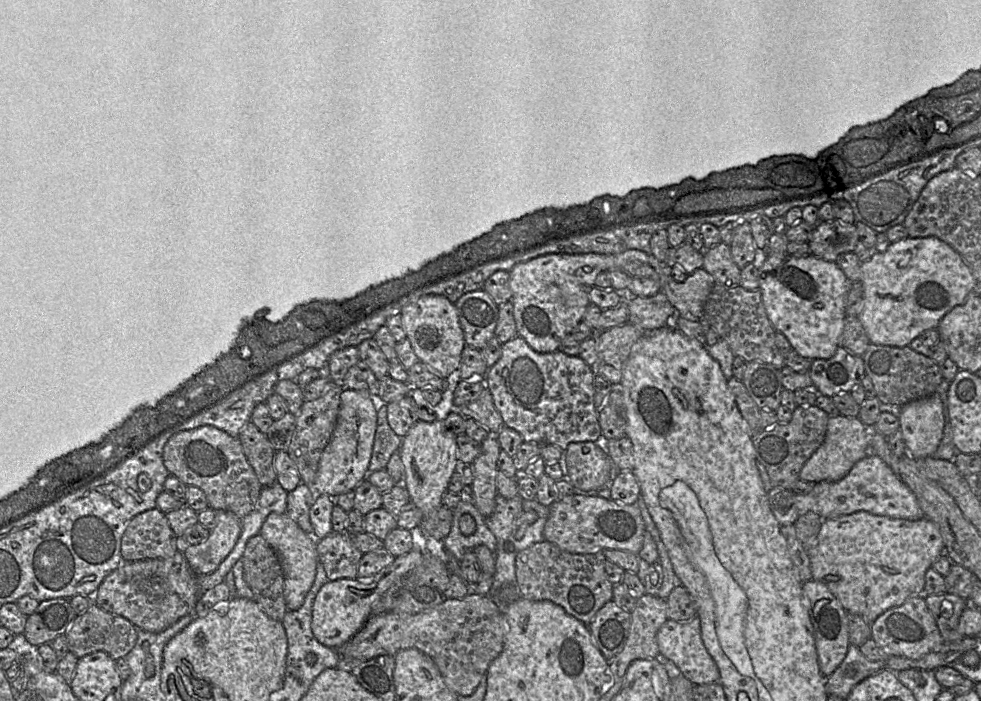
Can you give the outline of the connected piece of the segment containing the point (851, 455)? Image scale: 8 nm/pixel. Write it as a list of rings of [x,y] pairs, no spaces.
[[[841,414],[831,416],[825,440],[802,467],[800,479],[807,482],[839,481],[849,473],[856,462],[870,454],[870,429],[859,417],[846,417]]]

